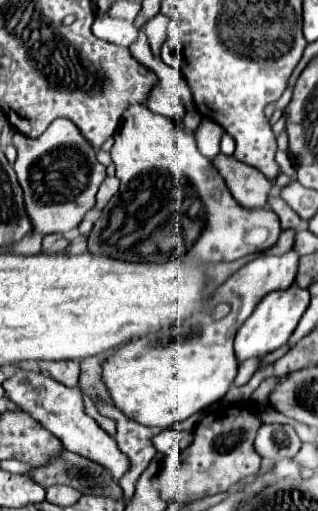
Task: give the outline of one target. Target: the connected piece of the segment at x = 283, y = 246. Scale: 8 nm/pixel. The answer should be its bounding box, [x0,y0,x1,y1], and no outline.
[265,229,297,255]

